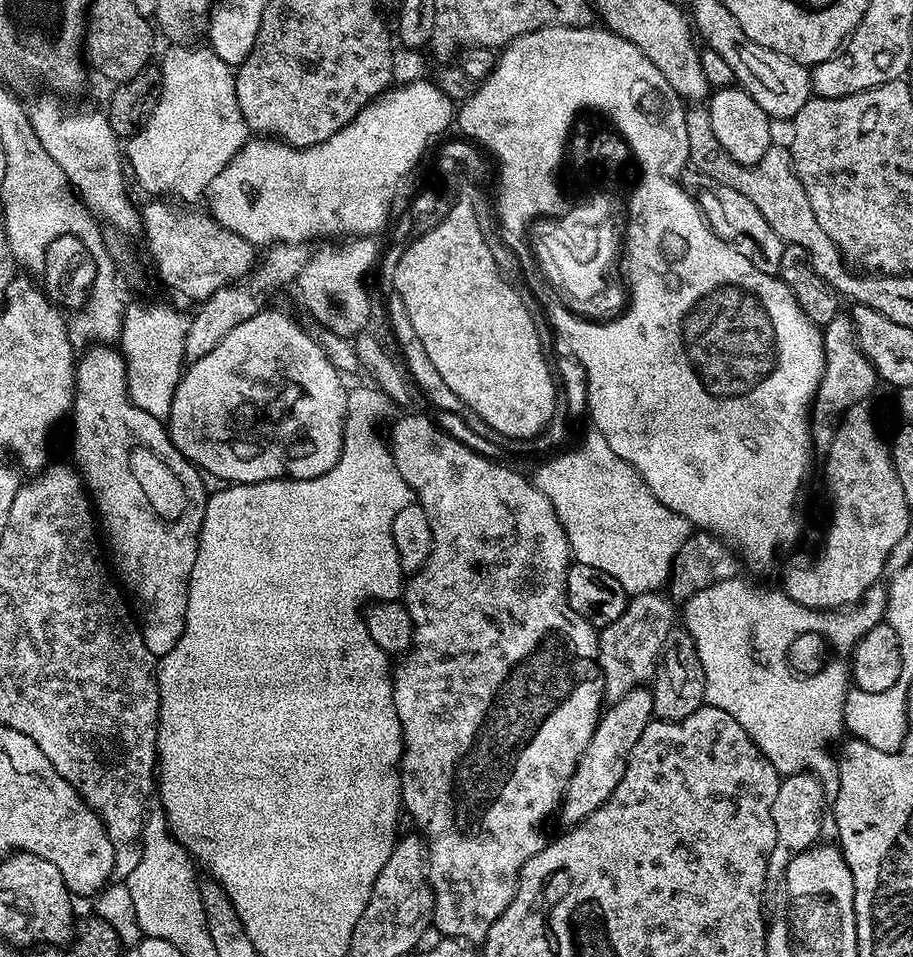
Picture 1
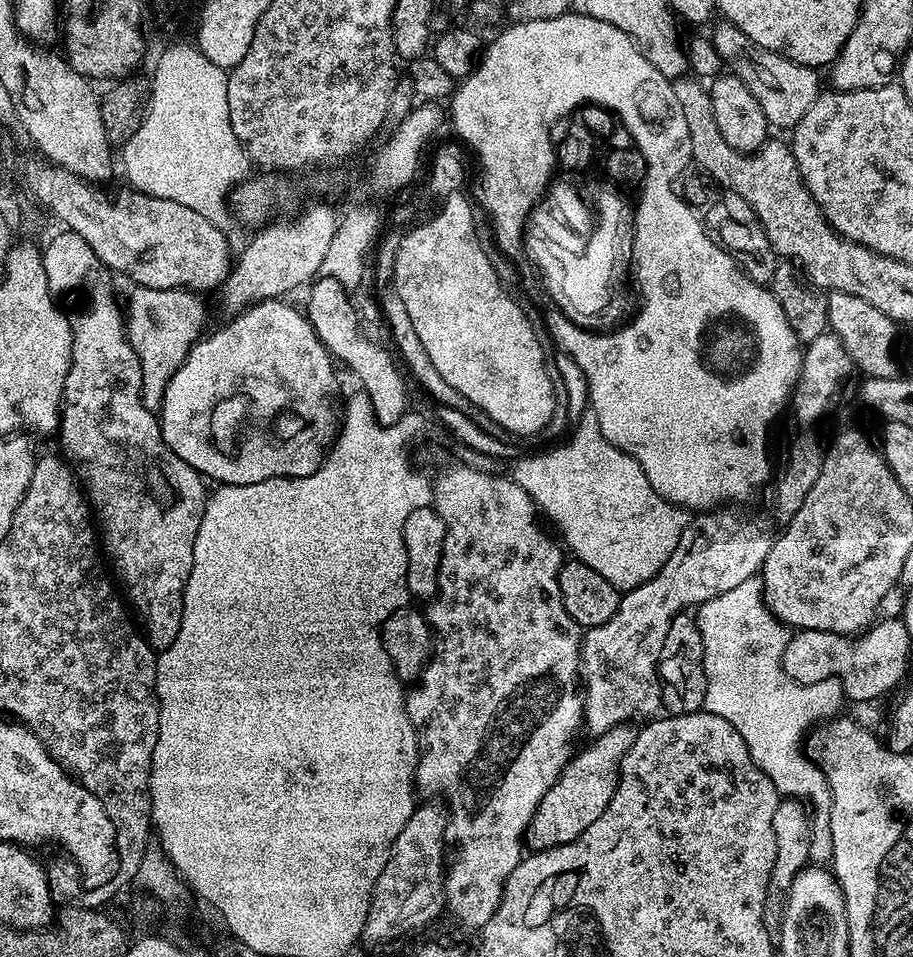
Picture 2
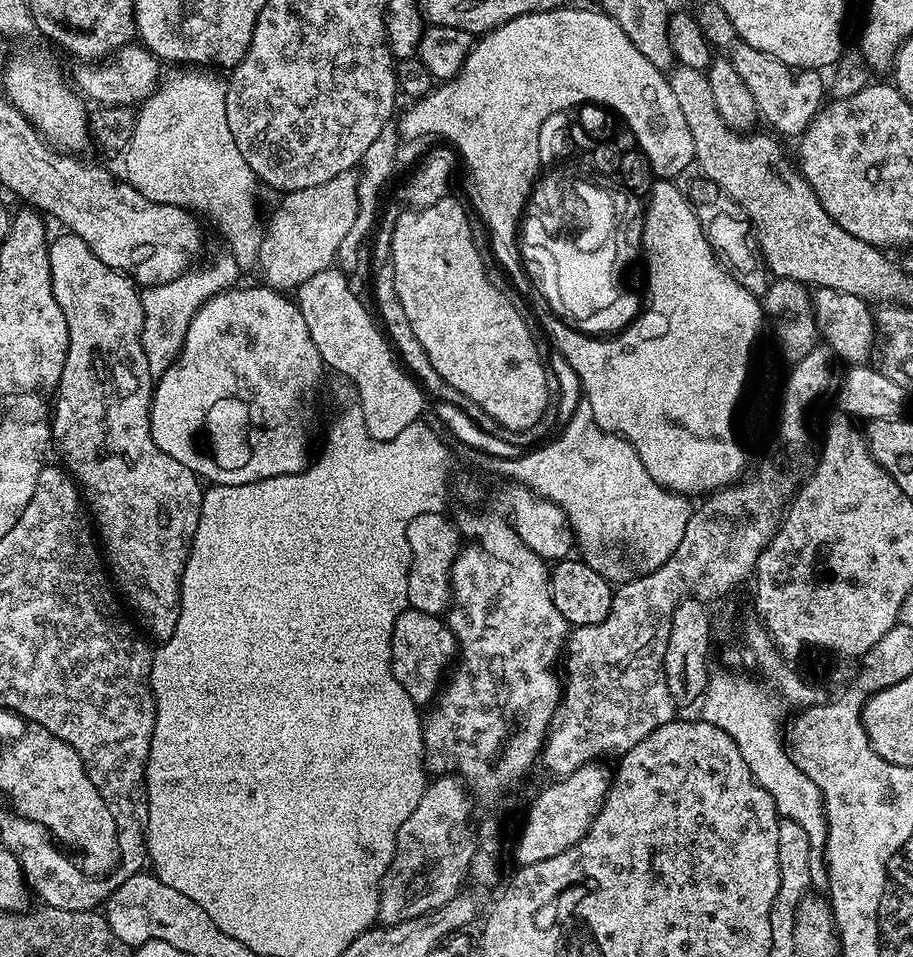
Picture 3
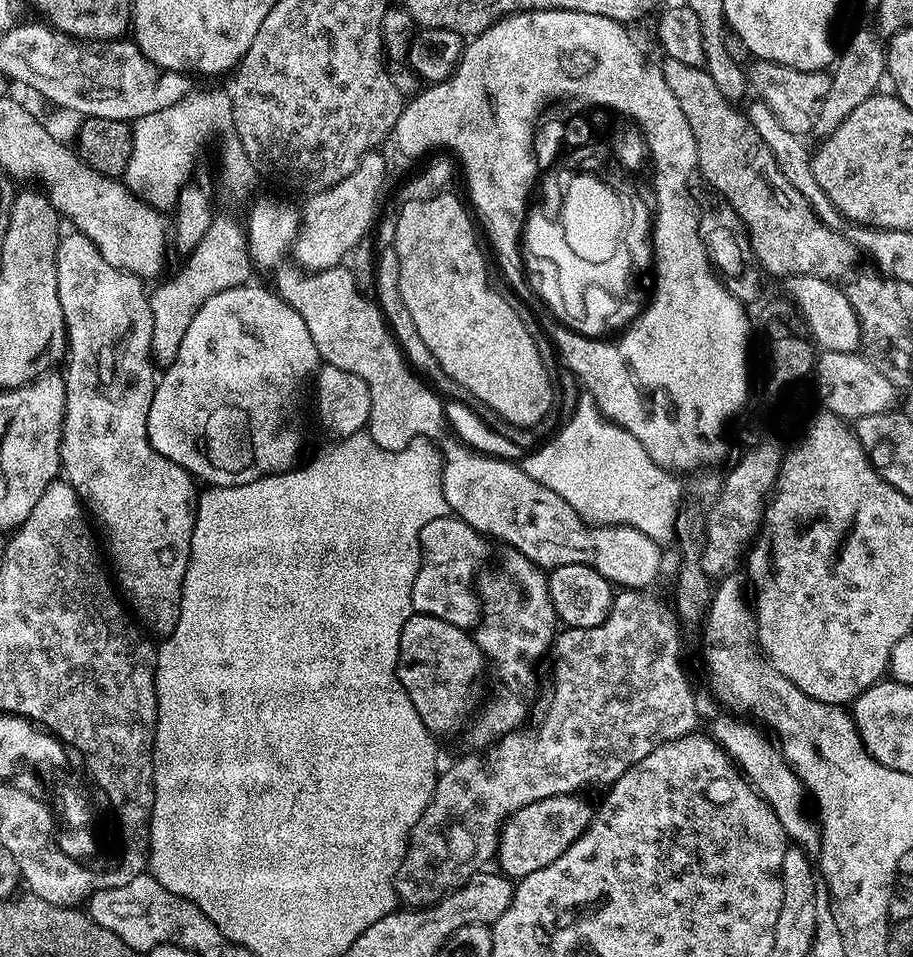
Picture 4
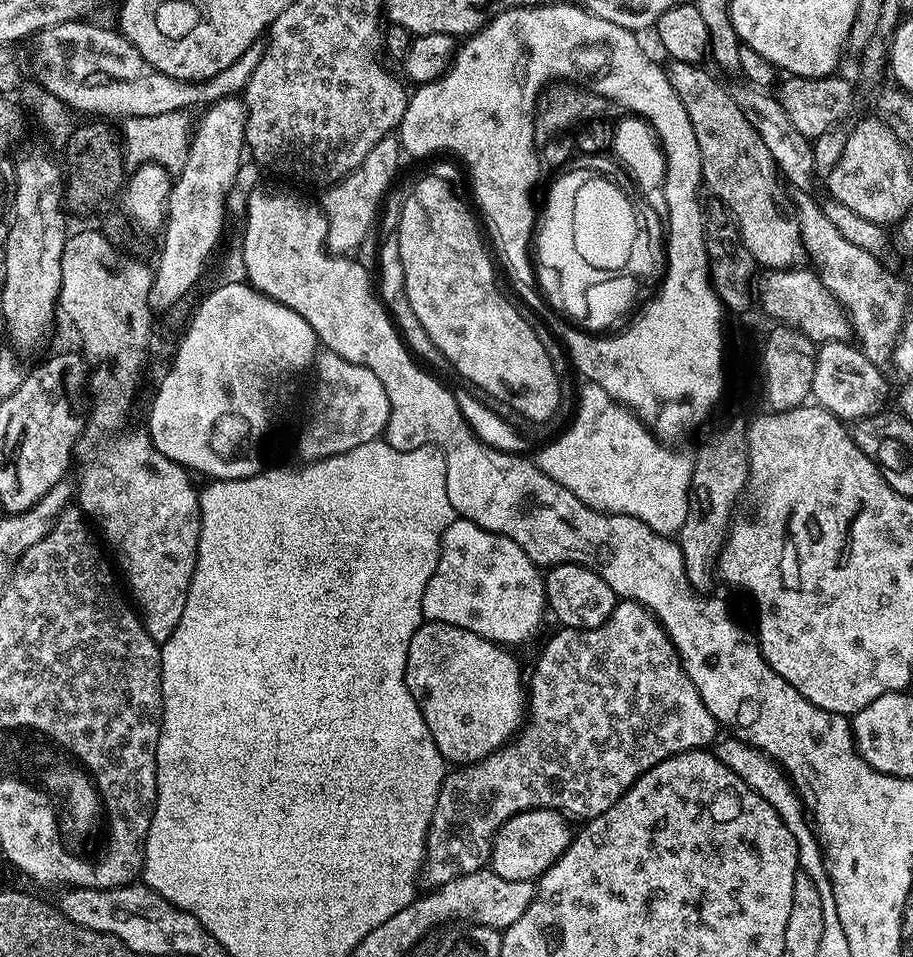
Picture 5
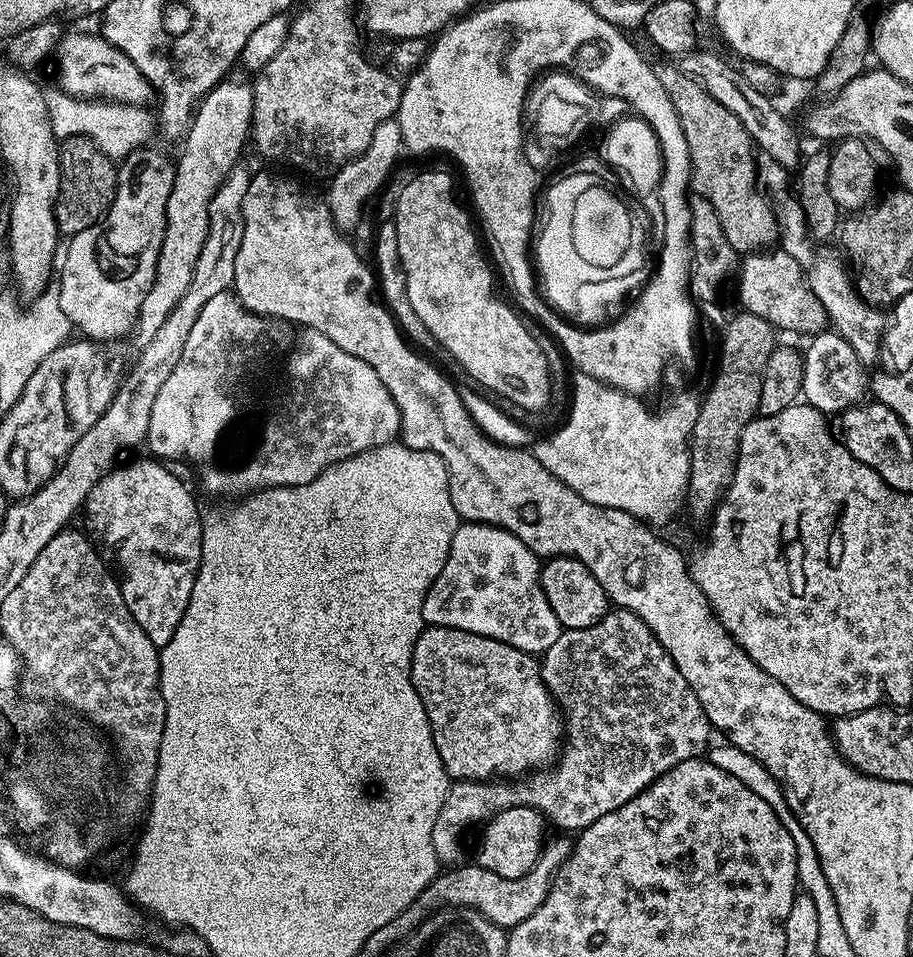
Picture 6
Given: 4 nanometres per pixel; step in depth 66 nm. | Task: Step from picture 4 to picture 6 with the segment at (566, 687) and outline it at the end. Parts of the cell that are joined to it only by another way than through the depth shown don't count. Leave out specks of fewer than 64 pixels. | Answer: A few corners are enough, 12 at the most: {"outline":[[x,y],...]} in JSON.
{"outline":[[632,612],[539,657],[566,739],[513,782],[458,780],[437,861],[507,808],[598,822],[714,736]]}

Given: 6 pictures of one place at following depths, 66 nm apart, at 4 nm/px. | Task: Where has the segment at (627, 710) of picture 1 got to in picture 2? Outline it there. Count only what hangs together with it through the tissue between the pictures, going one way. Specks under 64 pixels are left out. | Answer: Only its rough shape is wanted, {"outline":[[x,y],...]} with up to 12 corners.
{"outline":[[631,723],[589,739],[546,792],[532,852],[574,842],[610,806]]}

